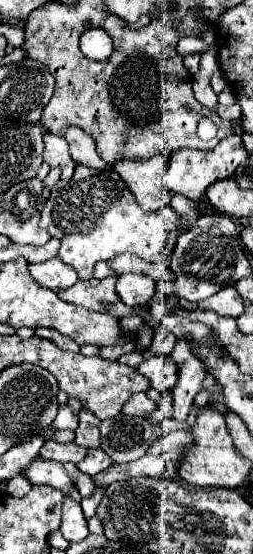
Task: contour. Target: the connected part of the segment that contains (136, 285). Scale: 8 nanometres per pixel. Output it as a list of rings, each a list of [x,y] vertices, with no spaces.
[[[126,273],[118,277],[116,293],[124,301],[124,305],[140,307],[140,305],[146,305],[154,297],[156,283],[142,273]]]

